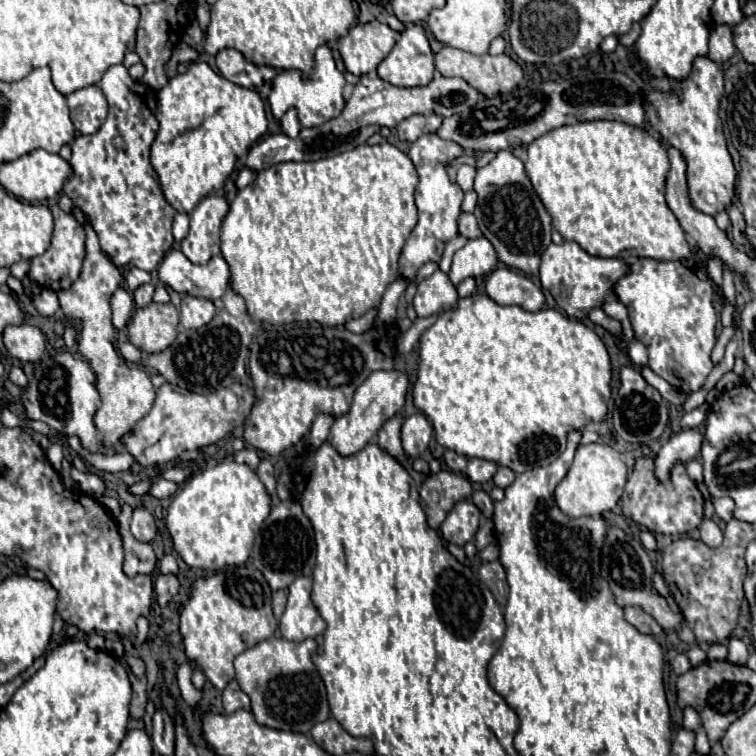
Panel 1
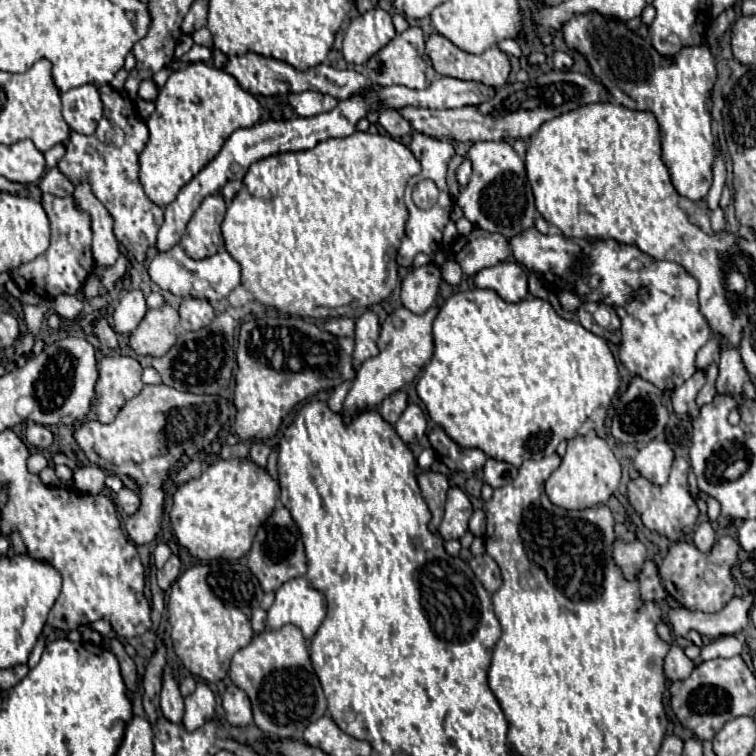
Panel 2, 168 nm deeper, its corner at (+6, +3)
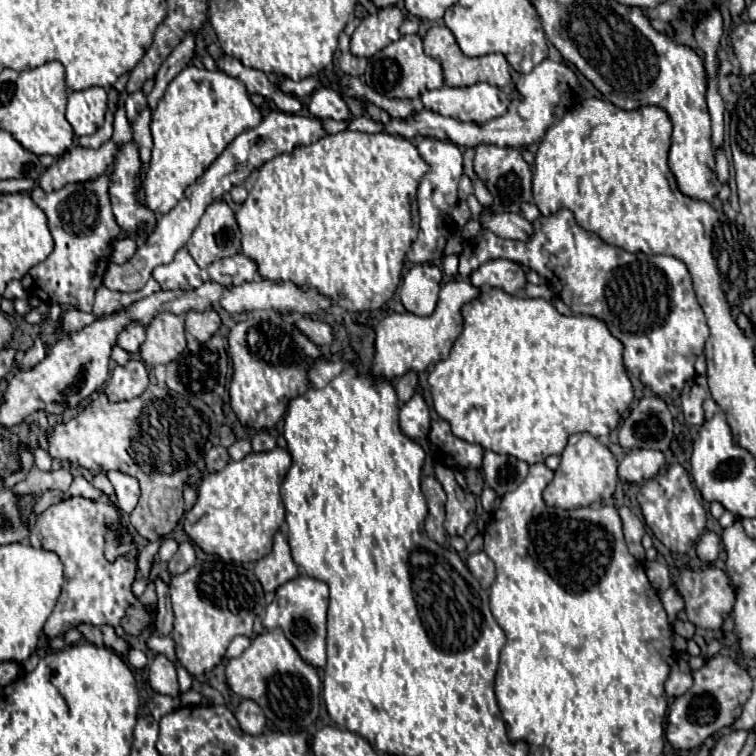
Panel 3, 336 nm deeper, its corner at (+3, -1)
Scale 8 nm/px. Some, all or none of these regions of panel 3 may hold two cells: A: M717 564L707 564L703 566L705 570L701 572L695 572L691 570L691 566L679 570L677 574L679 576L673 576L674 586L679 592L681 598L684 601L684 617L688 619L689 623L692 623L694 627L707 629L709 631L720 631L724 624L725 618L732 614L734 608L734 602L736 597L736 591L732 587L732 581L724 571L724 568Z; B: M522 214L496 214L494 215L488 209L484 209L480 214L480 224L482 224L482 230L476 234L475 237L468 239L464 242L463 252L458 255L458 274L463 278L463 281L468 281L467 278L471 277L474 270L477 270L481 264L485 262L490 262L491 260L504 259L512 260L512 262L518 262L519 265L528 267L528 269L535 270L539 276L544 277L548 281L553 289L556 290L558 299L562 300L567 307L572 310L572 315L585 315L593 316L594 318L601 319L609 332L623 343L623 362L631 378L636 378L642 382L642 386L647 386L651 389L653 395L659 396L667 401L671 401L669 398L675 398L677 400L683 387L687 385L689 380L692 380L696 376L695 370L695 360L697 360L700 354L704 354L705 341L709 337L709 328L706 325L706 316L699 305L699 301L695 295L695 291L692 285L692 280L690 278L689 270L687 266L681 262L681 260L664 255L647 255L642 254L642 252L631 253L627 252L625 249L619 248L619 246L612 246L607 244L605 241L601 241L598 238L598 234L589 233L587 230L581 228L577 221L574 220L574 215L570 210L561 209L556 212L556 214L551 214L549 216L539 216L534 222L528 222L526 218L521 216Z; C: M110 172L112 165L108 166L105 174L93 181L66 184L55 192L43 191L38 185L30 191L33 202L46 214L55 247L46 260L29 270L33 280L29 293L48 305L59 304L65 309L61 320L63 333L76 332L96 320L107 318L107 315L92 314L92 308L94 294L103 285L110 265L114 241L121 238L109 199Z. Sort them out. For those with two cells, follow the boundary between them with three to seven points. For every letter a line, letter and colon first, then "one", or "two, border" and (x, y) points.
A: one
B: two, border (532, 222), (533, 231), (524, 242), (501, 237), (491, 229), (482, 228)
C: two, border (64, 308), (78, 308), (91, 313)

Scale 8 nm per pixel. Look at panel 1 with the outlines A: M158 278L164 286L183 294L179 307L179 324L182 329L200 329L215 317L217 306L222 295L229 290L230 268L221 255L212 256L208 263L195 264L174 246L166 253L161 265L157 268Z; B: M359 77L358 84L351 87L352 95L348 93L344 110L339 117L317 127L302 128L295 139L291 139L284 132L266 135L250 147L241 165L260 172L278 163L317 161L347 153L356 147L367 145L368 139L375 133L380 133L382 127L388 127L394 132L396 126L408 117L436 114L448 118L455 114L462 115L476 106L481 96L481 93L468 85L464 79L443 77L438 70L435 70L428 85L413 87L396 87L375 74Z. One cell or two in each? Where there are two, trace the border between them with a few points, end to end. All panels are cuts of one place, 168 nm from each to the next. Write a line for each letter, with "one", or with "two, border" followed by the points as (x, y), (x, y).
A: two, border (184, 295), (191, 293), (194, 296), (207, 297), (216, 301)
B: one

